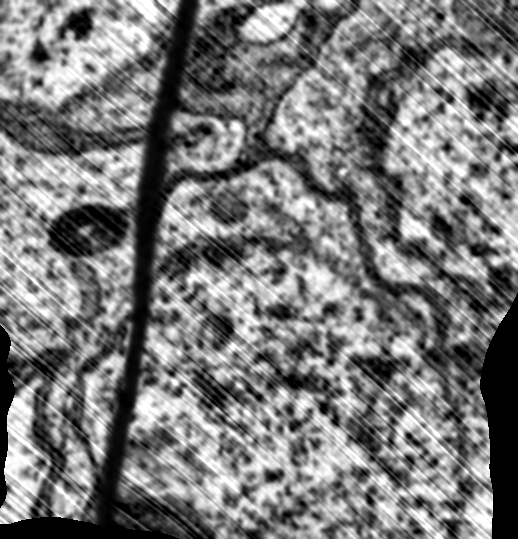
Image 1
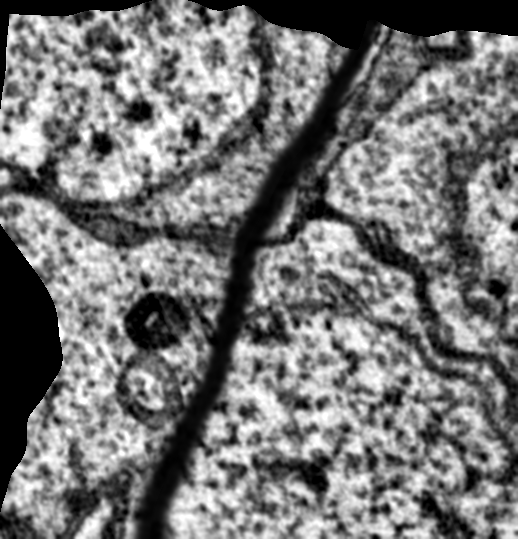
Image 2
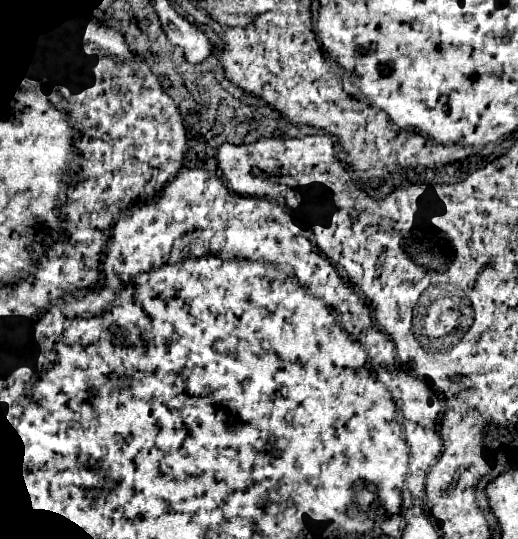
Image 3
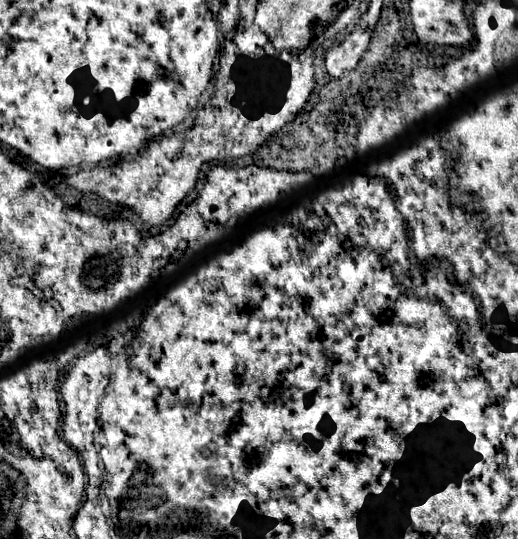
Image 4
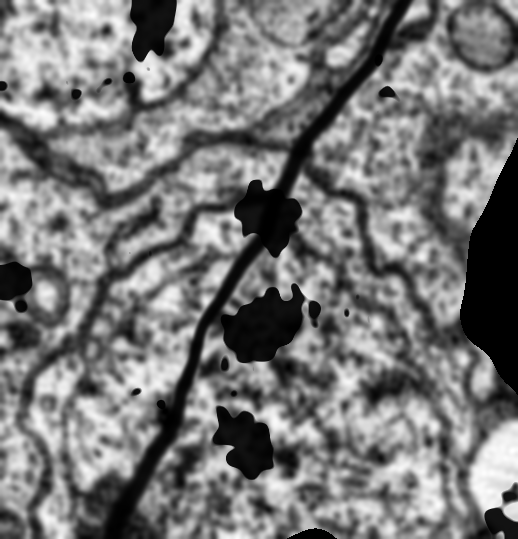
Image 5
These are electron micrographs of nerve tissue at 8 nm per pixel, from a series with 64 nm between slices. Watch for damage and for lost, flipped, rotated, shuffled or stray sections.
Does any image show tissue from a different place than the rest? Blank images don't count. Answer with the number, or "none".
none

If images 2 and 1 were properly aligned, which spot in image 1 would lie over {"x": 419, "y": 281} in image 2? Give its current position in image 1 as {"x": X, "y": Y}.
{"x": 359, "y": 209}

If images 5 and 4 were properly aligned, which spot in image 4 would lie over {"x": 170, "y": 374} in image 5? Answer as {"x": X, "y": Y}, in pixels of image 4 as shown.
{"x": 192, "y": 361}

